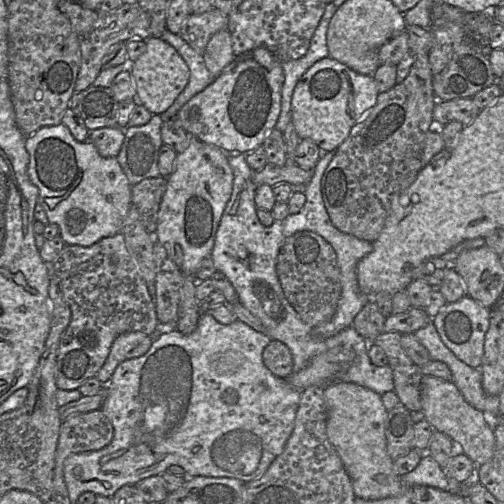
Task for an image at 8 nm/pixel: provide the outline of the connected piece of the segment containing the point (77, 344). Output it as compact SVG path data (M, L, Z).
M122 233L103 238L83 247L65 245L52 263L52 274L60 280L64 300L71 311L70 322L62 333L56 361L56 386L61 390L78 389L85 380L95 377L104 365L114 340L125 332L151 335L158 324L155 302L149 294L146 281L140 275L125 243Z

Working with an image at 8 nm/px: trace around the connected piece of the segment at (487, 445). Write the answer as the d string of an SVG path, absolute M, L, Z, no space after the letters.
M423 375L421 379L421 411L435 430L448 436L452 443L458 443L476 465L488 462L495 450L493 424L487 422L483 412L466 402L457 386L452 381L446 381L431 375Z

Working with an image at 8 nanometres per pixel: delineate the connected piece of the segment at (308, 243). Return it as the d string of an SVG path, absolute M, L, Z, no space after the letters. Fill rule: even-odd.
M312 231L294 233L279 251L276 271L286 299L305 324L313 328L332 319L341 294L341 283L337 256L330 243Z

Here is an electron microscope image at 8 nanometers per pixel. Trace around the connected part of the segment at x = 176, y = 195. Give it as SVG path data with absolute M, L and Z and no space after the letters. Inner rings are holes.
M194 136L186 150L177 154L174 169L167 177L154 234L155 242L165 247L186 277L194 277L201 261L211 255L224 208L231 197L233 179L228 154Z

